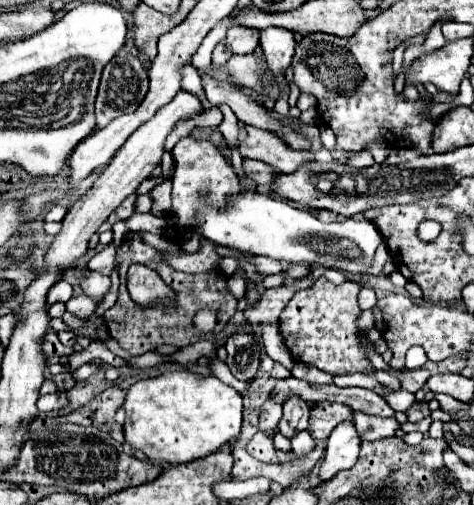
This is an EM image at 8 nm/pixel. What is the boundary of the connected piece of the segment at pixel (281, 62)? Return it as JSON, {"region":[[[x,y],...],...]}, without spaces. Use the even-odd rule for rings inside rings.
{"region":[[[267,27],[261,31],[261,49],[265,55],[267,65],[277,73],[277,81],[281,87],[281,99],[275,103],[275,111],[283,117],[288,117],[293,123],[303,124],[299,118],[293,118],[289,115],[289,83],[285,81],[285,69],[289,67],[293,53],[295,53],[295,35],[287,29],[279,27]]]}

